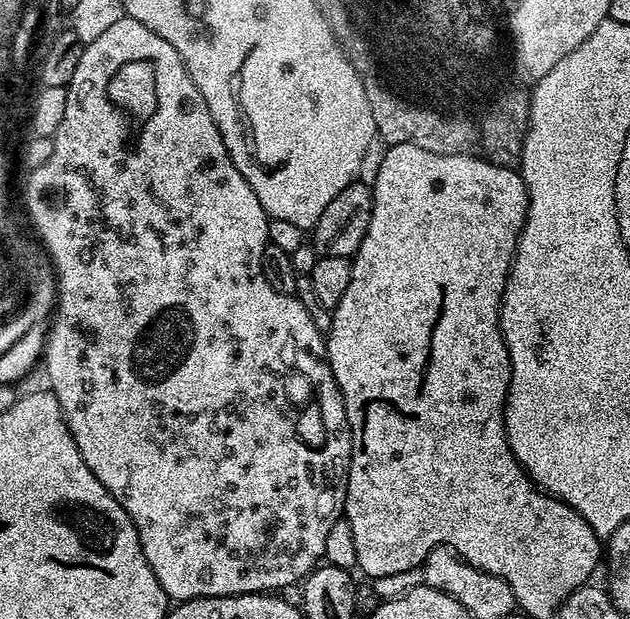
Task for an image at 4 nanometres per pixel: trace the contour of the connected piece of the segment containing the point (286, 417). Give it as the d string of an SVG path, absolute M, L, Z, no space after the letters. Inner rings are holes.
M125 16L125 17L124 17L124 18L122 18L122 19L121 19L121 20L117 20L117 24L112 24L112 25L111 25L111 27L110 27L110 28L109 28L109 29L108 29L108 30L106 30L106 31L105 31L105 32L104 32L104 33L103 33L103 35L102 35L102 36L97 36L97 40L93 40L93 41L92 41L92 42L89 42L89 43L86 43L86 45L84 45L84 47L83 47L83 55L82 55L82 56L81 56L81 60L80 60L80 61L79 61L79 63L77 63L77 70L83 70L83 68L95 68L95 66L93 66L93 64L91 64L91 62L93 62L93 60L109 60L109 62L111 62L111 64L99 64L99 68L115 68L115 66L117 66L117 64L121 64L121 62L123 62L123 60L127 60L127 58L145 58L145 56L147 56L147 58L157 58L157 60L155 60L155 64L159 64L159 78L161 78L161 80L159 80L159 82L155 82L155 84L153 84L153 100L165 100L165 104L151 104L151 108L149 108L149 110L147 110L147 106L143 106L143 112L141 112L141 114L143 114L143 116L145 116L145 120L147 120L147 126L149 126L149 120L163 120L163 124L165 124L165 126L163 126L163 130L161 130L161 134L157 134L157 140L149 140L149 142L151 142L151 144L149 144L149 146L153 146L153 148L149 148L149 146L147 146L147 150L151 150L151 152L139 152L139 150L143 150L143 146L145 146L145 136L143 136L143 130L141 130L141 124L139 124L139 122L135 122L135 124L121 124L121 120L119 120L119 116L117 116L117 110L115 110L115 112L113 112L113 110L111 110L111 108L109 108L109 112L111 112L111 114L109 114L109 116L107 116L107 114L103 114L103 118L101 118L101 116L99 116L99 110L105 110L105 108L103 108L103 106L107 106L107 104L95 104L95 106L89 106L89 104L85 104L85 108L79 108L79 106L77 106L77 102L79 102L79 94L75 94L75 92L85 92L85 88L83 88L83 90L67 90L67 99L66 99L66 100L65 100L65 120L61 120L61 128L57 128L57 132L56 132L56 133L55 133L55 134L54 134L54 135L53 135L53 154L52 154L52 155L51 155L51 157L49 157L49 160L48 160L48 162L47 162L47 163L45 163L45 164L41 164L41 166L40 166L40 167L37 167L37 168L35 168L35 169L32 169L32 170L31 170L31 171L30 171L30 173L28 173L28 174L27 174L27 175L29 175L29 176L28 176L28 178L27 178L27 210L26 210L26 209L25 209L25 214L26 214L26 217L27 217L27 218L28 218L28 219L29 219L29 222L30 222L30 225L31 225L31 222L32 222L32 224L33 224L33 225L35 225L35 230L36 230L36 232L37 232L37 233L39 233L39 238L40 238L40 239L39 239L39 238L38 238L38 241L39 241L39 242L40 242L40 243L41 243L41 245L42 245L42 247L43 247L43 249L44 249L44 251L46 251L46 253L47 253L47 254L48 254L48 255L50 255L50 258L51 258L51 263L52 263L52 265L53 265L53 266L54 266L54 267L55 267L55 271L56 271L56 273L57 273L57 274L58 274L58 301L57 301L57 313L56 313L56 314L55 314L55 315L54 315L54 317L52 317L52 318L51 318L51 319L50 319L50 322L49 322L49 329L48 329L48 332L47 332L47 345L46 345L46 346L44 346L44 347L43 347L43 356L42 356L42 359L41 359L41 362L42 362L42 365L43 365L43 366L44 366L44 367L45 367L45 366L46 366L46 365L47 365L47 378L48 378L48 380L49 380L49 381L51 381L51 383L49 383L49 389L50 389L50 391L51 391L51 393L53 393L53 394L55 394L55 395L56 395L56 396L57 396L57 400L58 400L58 401L59 401L59 403L60 403L60 404L61 404L61 412L62 412L62 413L63 413L63 419L64 419L64 420L65 420L65 421L67 421L67 427L68 427L68 428L69 428L69 432L70 432L70 433L71 433L71 435L72 435L72 436L73 436L73 440L74 440L74 441L75 441L75 443L76 443L76 444L77 444L77 448L78 448L78 449L79 449L79 451L80 451L80 452L81 452L81 460L85 460L85 464L89 464L89 472L93 472L93 476L97 476L97 480L101 480L101 484L105 484L105 488L109 488L109 492L110 492L110 493L111 493L111 495L112 495L112 496L113 496L113 497L114 497L114 498L115 498L115 499L116 499L116 500L117 500L117 504L121 504L121 508L125 508L125 512L126 512L126 513L127 513L127 515L128 515L128 516L129 516L129 520L133 520L133 528L137 528L137 536L138 536L138 537L139 537L139 539L140 539L140 540L141 540L141 548L142 548L142 549L143 549L143 551L144 551L144 552L145 552L145 560L149 560L149 568L153 568L153 576L157 576L157 580L158 580L158 581L159 581L159 583L160 583L160 584L161 584L161 588L162 588L162 589L163 589L163 591L164 591L164 592L166 592L166 593L167 593L167 596L168 596L168 599L171 599L171 600L174 600L174 601L175 601L175 602L176 602L176 603L181 603L181 602L188 602L188 601L189 601L189 600L193 600L193 599L194 599L194 598L224 598L224 597L225 597L225 596L237 596L237 595L238 595L238 594L261 594L261 593L264 593L264 592L283 592L283 589L285 589L285 588L286 588L286 586L291 586L291 585L293 585L293 584L294 584L294 582L295 582L295 585L296 585L296 584L299 584L299 583L302 583L302 581L303 581L303 579L304 579L304 578L306 578L306 577L307 577L307 575L308 575L308 574L310 574L310 573L311 573L311 571L312 571L312 570L314 570L314 569L315 569L315 567L316 567L316 566L318 566L318 565L320 565L320 563L322 563L322 562L323 562L323 561L324 561L324 557L323 557L323 553L324 553L324 552L325 552L325 539L326 539L326 538L328 538L328 536L329 536L329 528L333 528L333 524L334 524L334 523L335 523L335 521L336 521L336 520L338 520L338 518L340 518L340 516L341 516L341 515L342 515L342 514L343 514L343 505L344 505L344 504L345 504L345 496L346 496L346 495L347 495L347 477L348 477L348 476L349 476L349 464L350 464L350 463L351 463L351 426L350 426L350 424L348 424L348 423L347 423L347 413L346 413L346 412L345 412L345 404L344 404L344 403L343 403L343 397L342 397L342 396L341 396L341 392L340 392L340 391L339 391L339 389L338 389L338 388L337 388L337 384L336 384L336 383L335 383L335 377L334 377L334 376L333 376L333 372L332 372L332 371L331 371L331 366L330 366L330 364L328 364L328 363L327 363L327 343L326 343L326 341L325 341L325 336L324 336L324 335L323 335L323 334L322 334L322 333L321 333L321 332L320 332L320 330L319 330L319 329L318 329L318 328L317 328L317 324L313 324L313 320L312 320L312 319L311 319L311 317L310 317L310 316L309 316L309 312L308 312L308 311L307 311L307 310L306 310L306 308L305 308L305 307L304 307L304 306L303 306L303 305L301 305L301 304L300 304L300 303L299 303L299 301L298 301L298 299L297 299L297 298L296 298L296 297L295 297L295 295L294 295L294 294L282 294L282 293L281 293L281 292L277 292L277 291L276 291L276 290L275 290L275 289L273 289L273 287L271 287L271 285L269 285L269 283L267 283L267 281L266 281L266 280L265 280L265 276L264 276L264 275L263 275L263 273L262 273L262 272L261 272L261 256L262 256L262 255L263 255L263 253L264 253L264 252L265 252L265 248L266 248L266 247L267 247L267 245L269 245L269 243L268 243L268 240L267 240L267 224L268 224L268 221L269 221L269 219L268 219L268 216L267 216L267 213L266 213L266 212L265 212L265 208L261 208L261 200L257 200L257 195L256 195L256 194L255 194L255 193L253 193L253 188L249 188L249 184L248 184L248 183L247 183L247 181L245 181L245 176L241 176L241 172L237 172L237 164L233 164L233 160L232 160L232 159L231 159L231 157L230 157L230 156L229 156L229 152L228 152L228 151L227 151L227 149L226 149L226 148L225 148L225 144L224 144L224 143L223 143L223 137L222 137L222 136L221 136L221 132L220 132L220 131L219 131L219 129L218 129L218 128L217 128L217 124L216 124L216 123L215 123L215 121L214 121L214 120L213 120L213 116L212 116L212 115L211 115L211 113L210 113L210 112L209 112L209 108L208 108L208 107L207 107L207 105L206 105L206 104L205 104L205 100L204 100L204 99L203 99L203 97L202 97L202 96L201 96L201 92L197 92L197 84L193 84L193 80L192 80L192 79L191 79L191 77L190 77L190 76L189 76L189 72L188 72L188 71L187 71L187 69L186 69L186 68L185 68L185 64L184 64L184 63L183 63L183 61L182 61L182 60L181 60L181 56L180 56L180 55L179 55L179 53L178 53L178 52L177 52L177 48L173 48L173 44L169 44L169 40L165 40L165 39L164 39L164 38L162 38L162 37L161 37L161 36L157 36L157 32L153 32L153 31L152 31L152 30L150 30L150 29L149 29L149 28L145 28L145 24L141 24L141 23L140 23L140 22L138 22L138 21L137 21L137 20L133 20L133 19L132 19L132 18L129 18L129 17L126 17L126 16ZM109 118L111 118L111 124L113 124L113 128L117 128L117 130L111 130L111 132L107 132L107 130L105 130L105 128L107 128L107 124L109 124ZM93 124L97 124L97 128L101 128L101 130L97 130L97 132L87 132L87 130L83 130L83 128L95 128L95 126L93 126Z

